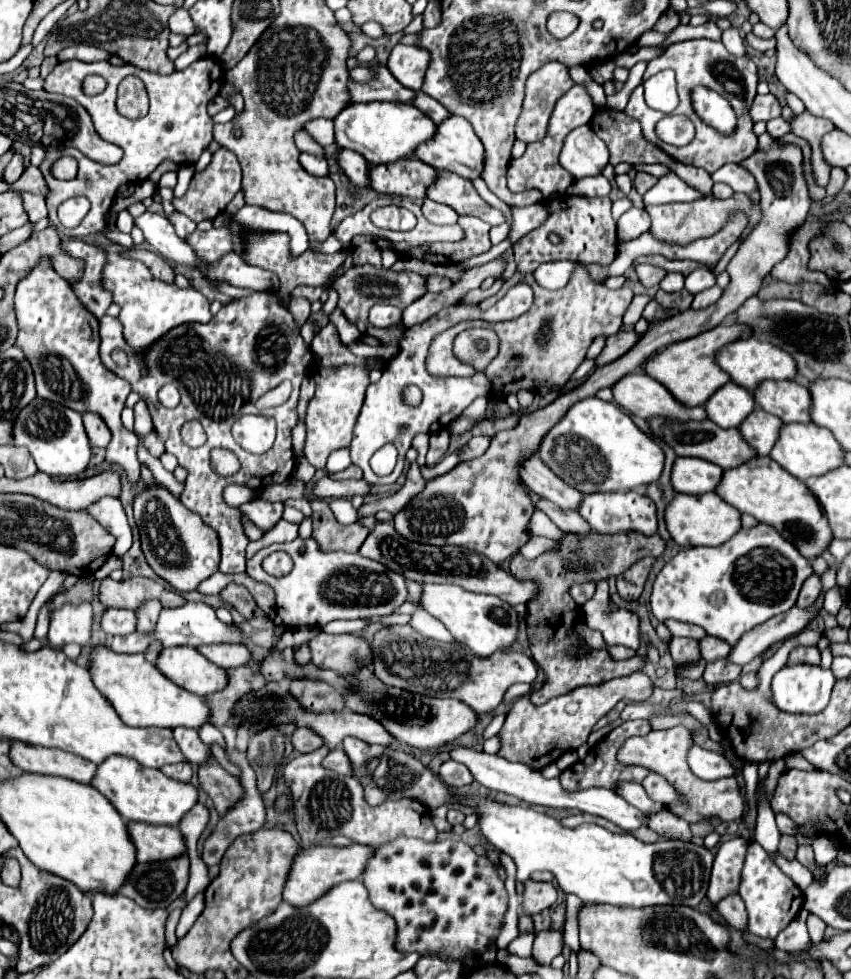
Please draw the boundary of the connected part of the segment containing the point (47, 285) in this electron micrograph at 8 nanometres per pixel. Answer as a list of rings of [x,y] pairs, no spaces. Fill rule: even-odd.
[[[48,256],[40,258],[40,262],[28,272],[28,276],[18,282],[14,308],[20,328],[16,344],[22,346],[26,358],[30,358],[38,396],[62,406],[70,406],[80,414],[84,414],[86,410],[100,414],[112,432],[110,446],[106,446],[106,460],[110,464],[118,464],[126,472],[128,482],[138,484],[138,436],[134,432],[128,432],[120,420],[120,412],[130,394],[130,384],[118,378],[100,362],[98,320],[80,302],[70,282],[52,268]]]

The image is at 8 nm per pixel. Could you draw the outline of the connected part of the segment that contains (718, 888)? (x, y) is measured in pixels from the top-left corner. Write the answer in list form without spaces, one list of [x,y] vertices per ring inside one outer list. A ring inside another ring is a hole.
[[[740,836],[720,844],[714,858],[710,888],[708,888],[708,898],[712,904],[716,904],[720,898],[724,898],[730,892],[738,892],[738,878],[746,856],[746,846],[748,842]]]

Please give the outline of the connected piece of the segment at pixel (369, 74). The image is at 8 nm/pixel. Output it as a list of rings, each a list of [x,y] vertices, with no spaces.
[[[358,66],[358,68],[354,68],[354,70],[350,72],[350,78],[356,80],[356,82],[360,82],[360,84],[370,82],[374,76],[376,76],[374,66]]]

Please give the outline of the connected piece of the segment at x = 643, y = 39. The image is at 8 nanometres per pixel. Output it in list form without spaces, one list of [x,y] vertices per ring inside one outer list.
[[[650,30],[646,33],[644,33],[639,39],[638,39],[638,46],[645,47],[645,46],[656,46],[662,44],[666,38],[671,34],[670,33],[658,33],[656,31]]]

